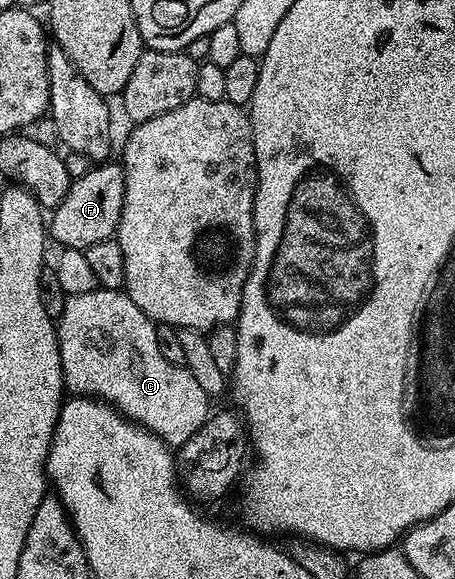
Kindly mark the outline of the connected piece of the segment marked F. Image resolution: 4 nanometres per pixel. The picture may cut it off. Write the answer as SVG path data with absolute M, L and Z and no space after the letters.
M97 163L81 178L70 180L63 203L52 210L47 221L47 229L58 241L58 246L67 249L86 249L91 243L110 240L119 227L123 215L123 195L125 194L125 171L117 163Z

